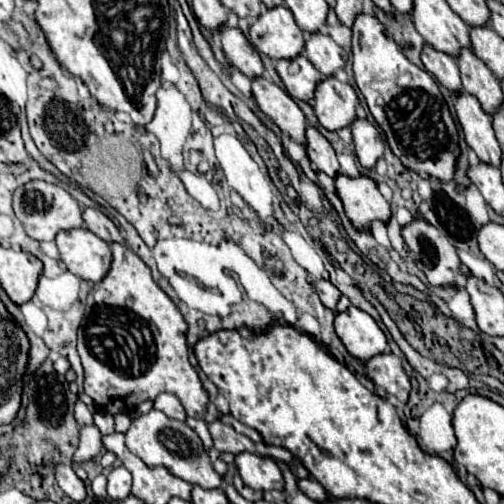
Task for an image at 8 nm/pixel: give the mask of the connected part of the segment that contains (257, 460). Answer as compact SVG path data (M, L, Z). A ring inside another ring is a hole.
M254 453L236 455L236 467L240 471L242 481L254 491L282 491L284 477L278 463L272 457L262 457Z

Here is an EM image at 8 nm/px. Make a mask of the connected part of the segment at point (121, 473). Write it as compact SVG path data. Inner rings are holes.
M118 467L108 473L108 495L110 497L114 497L114 499L128 497L130 487L132 487L132 477L126 467Z

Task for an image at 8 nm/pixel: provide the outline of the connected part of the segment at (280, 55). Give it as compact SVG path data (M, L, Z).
M286 7L268 9L250 27L250 43L274 61L292 61L302 55L304 41L304 33L298 29L294 15Z

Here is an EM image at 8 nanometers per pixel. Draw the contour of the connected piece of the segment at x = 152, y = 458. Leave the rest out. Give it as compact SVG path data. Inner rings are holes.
M152 409L146 415L138 415L132 421L130 429L126 431L126 447L148 467L166 467L172 475L202 489L222 489L222 477L214 471L198 433L192 431L184 421L170 419L158 409Z

